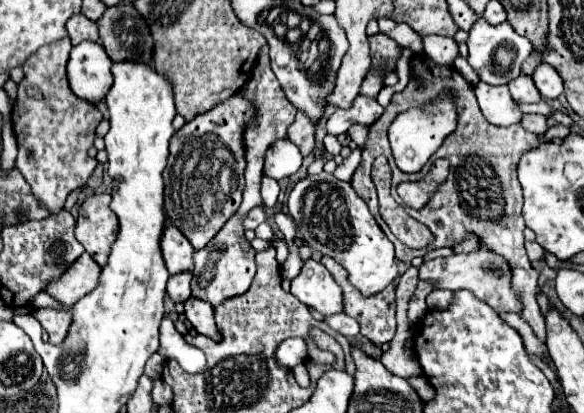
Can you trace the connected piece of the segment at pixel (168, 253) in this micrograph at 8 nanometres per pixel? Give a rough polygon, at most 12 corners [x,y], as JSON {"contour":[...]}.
{"contour":[[165,216],[161,252],[169,274],[191,270],[193,246]]}

